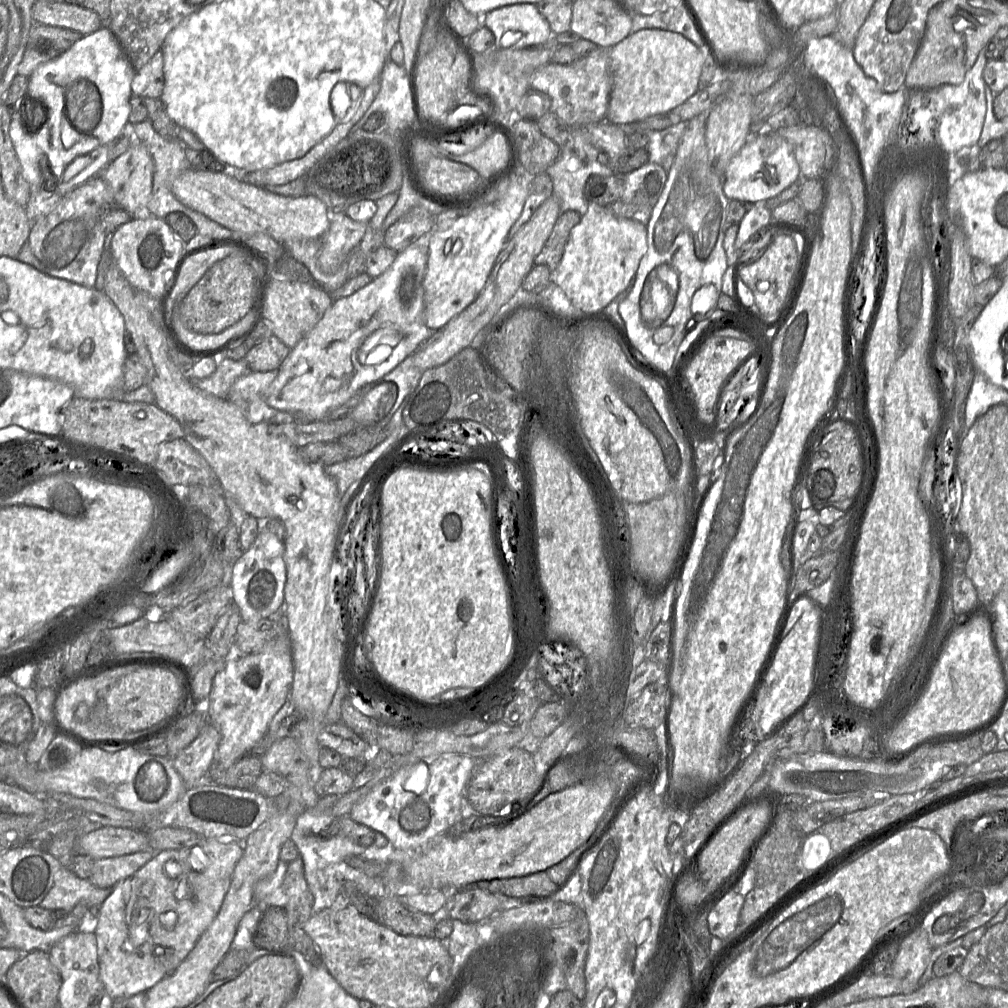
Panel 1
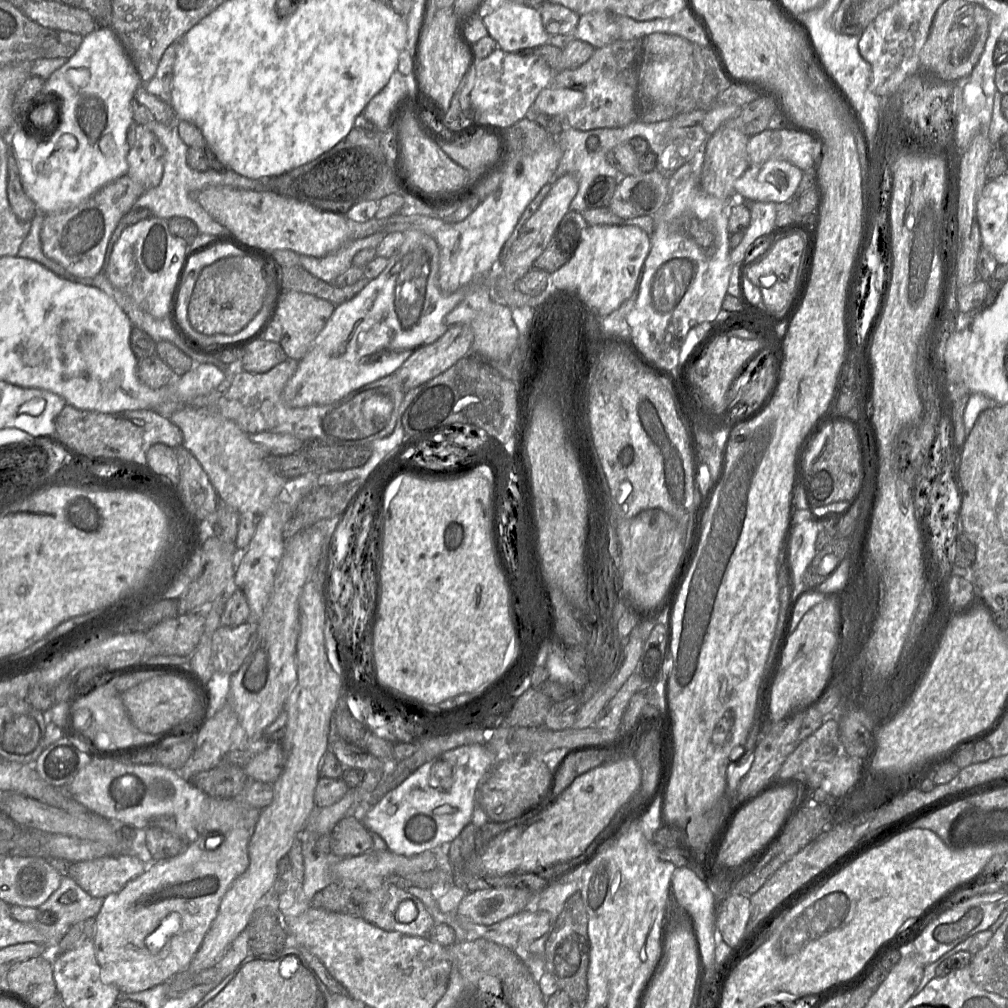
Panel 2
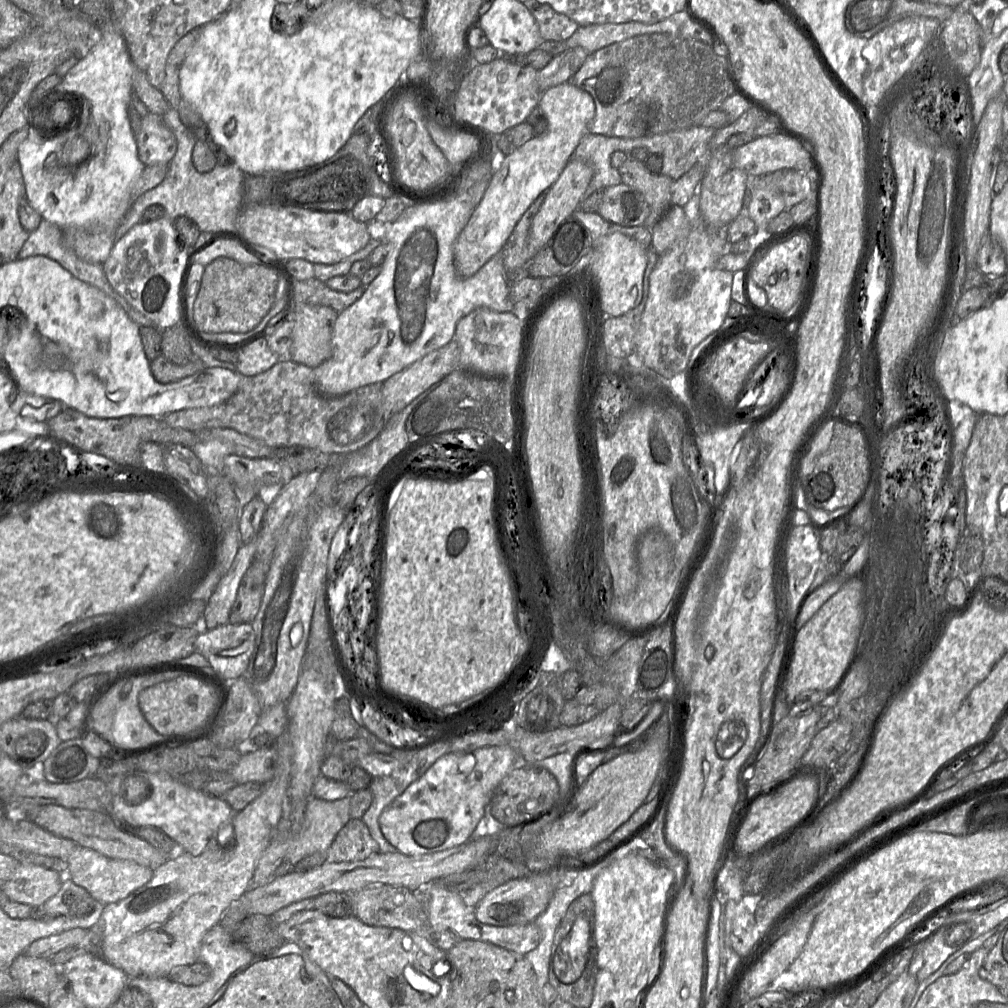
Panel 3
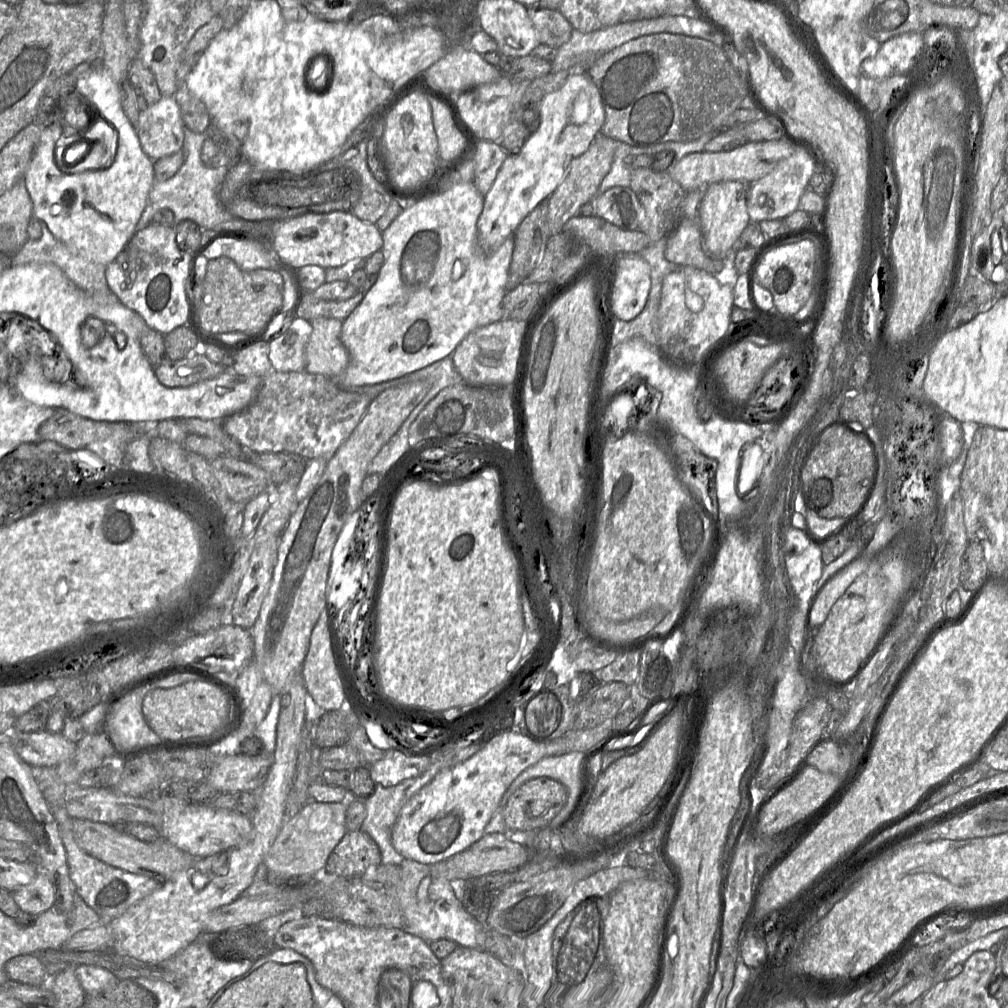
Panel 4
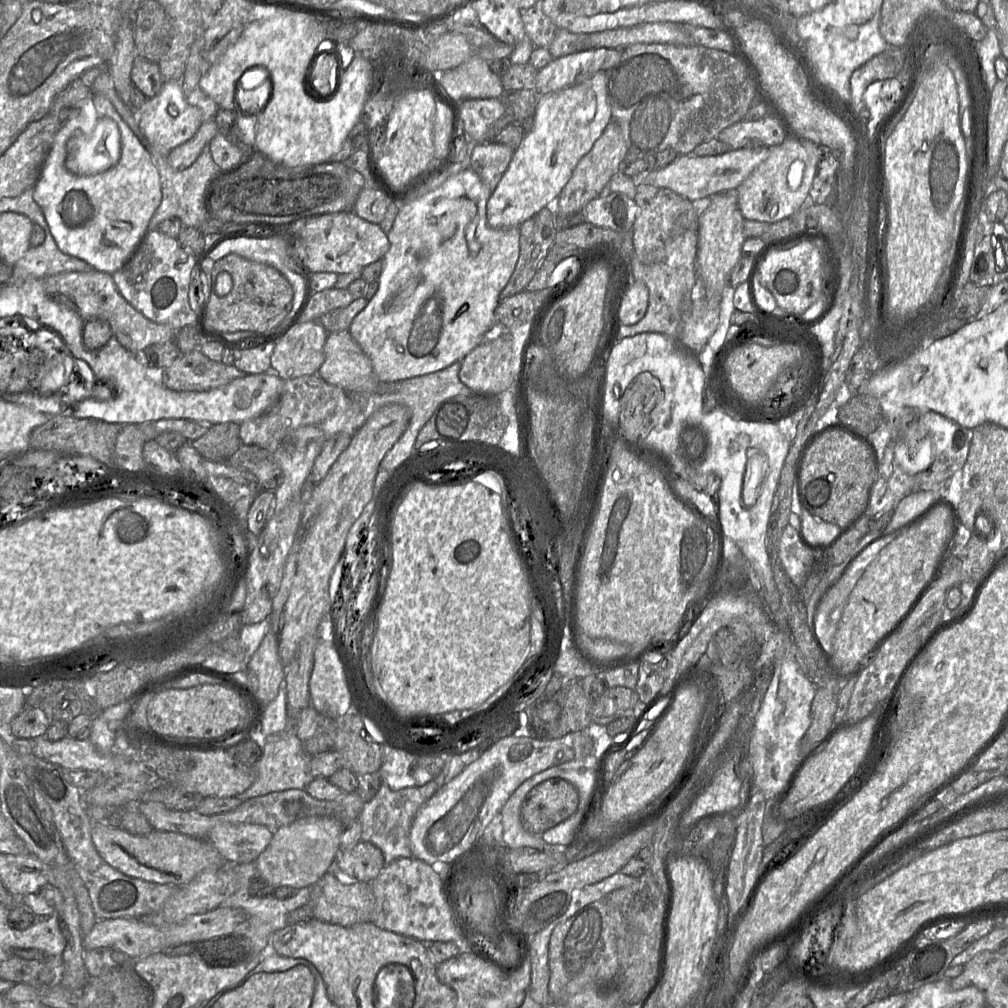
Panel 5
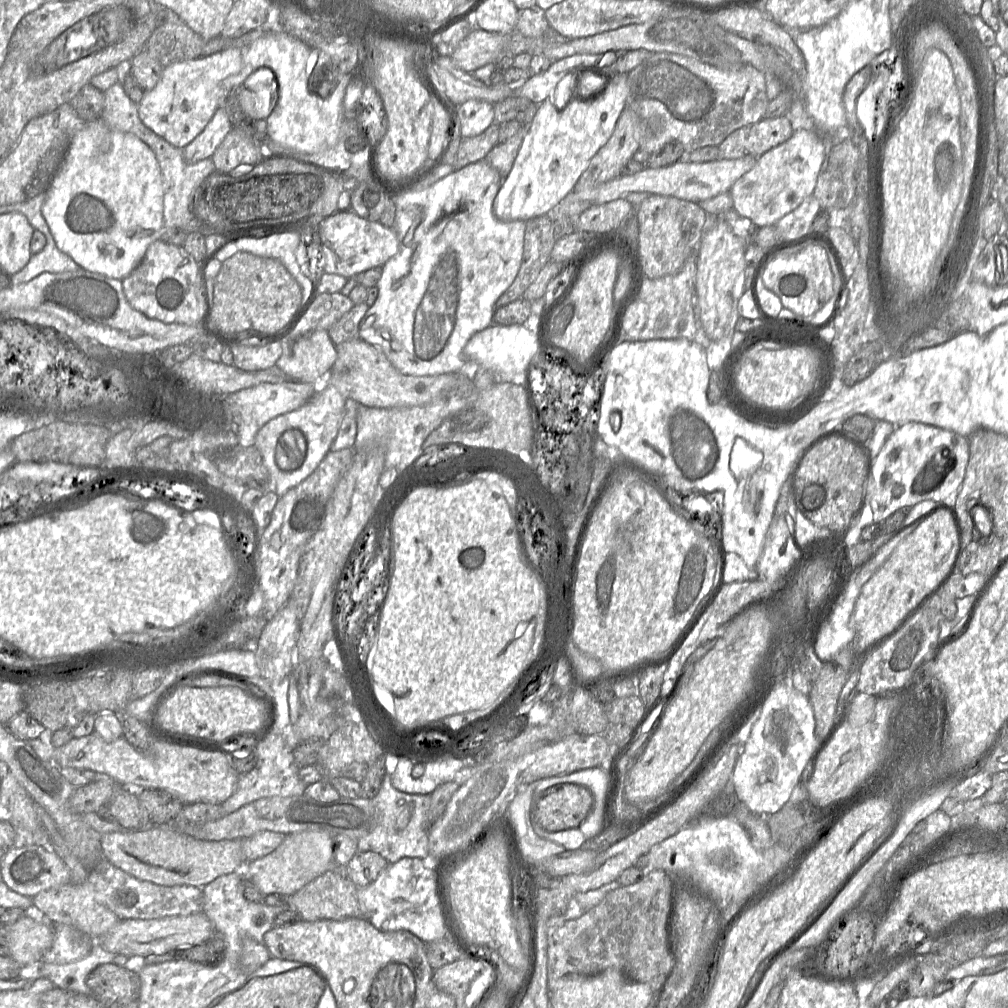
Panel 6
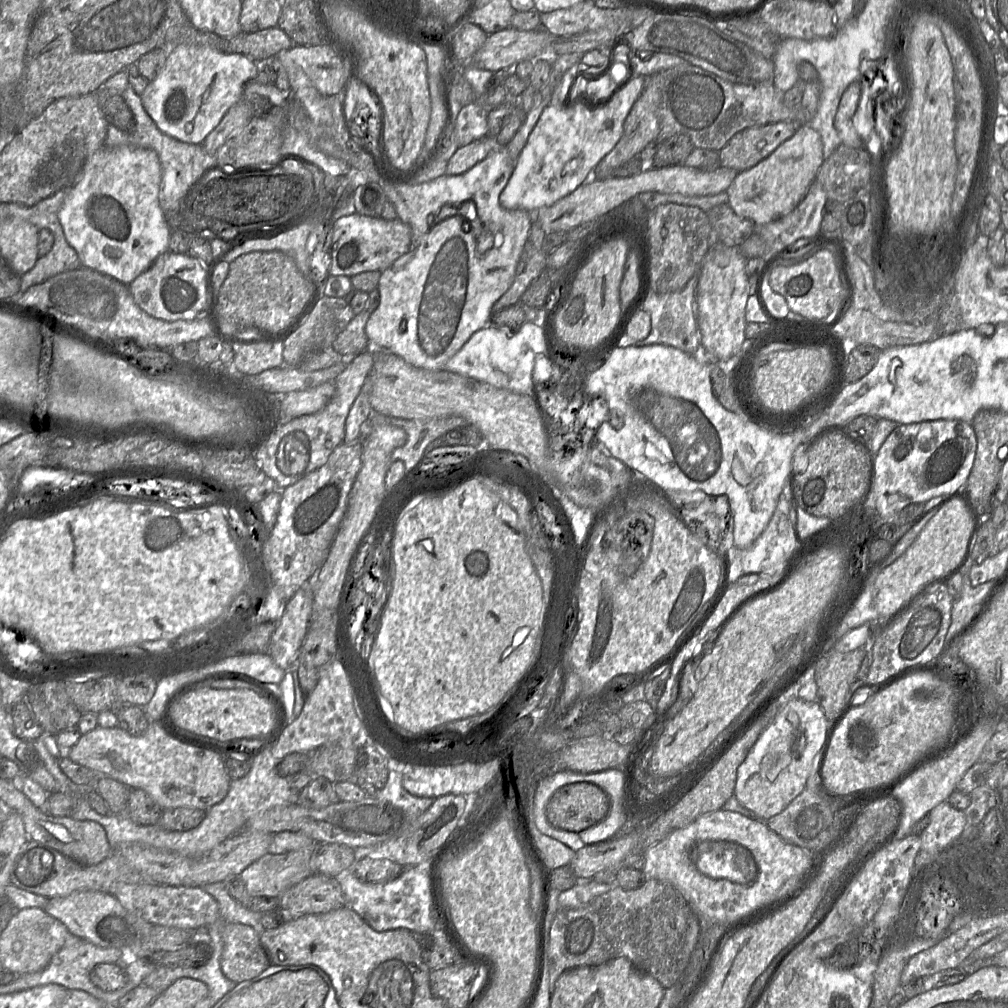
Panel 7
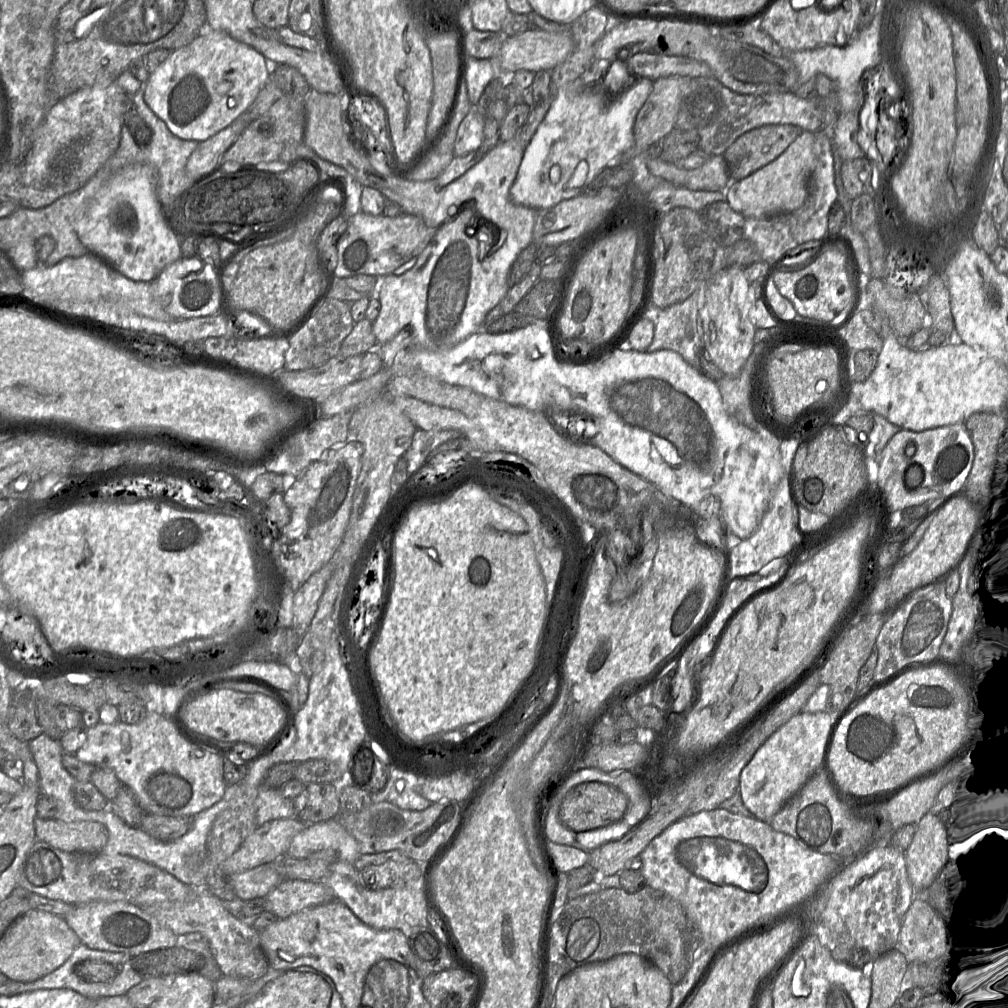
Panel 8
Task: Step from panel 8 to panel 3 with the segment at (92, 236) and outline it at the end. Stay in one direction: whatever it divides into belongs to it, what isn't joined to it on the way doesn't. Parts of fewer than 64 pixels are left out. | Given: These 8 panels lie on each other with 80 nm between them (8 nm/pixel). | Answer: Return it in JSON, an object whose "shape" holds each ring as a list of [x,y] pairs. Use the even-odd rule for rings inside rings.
{"shape":[[[112,21],[108,24],[98,27],[101,30],[101,37],[99,41],[91,48],[86,56],[81,58],[78,63],[71,68],[68,73],[62,78],[61,82],[57,86],[56,94],[69,94],[67,98],[78,105],[78,113],[81,113],[84,118],[84,124],[80,130],[76,130],[71,124],[69,127],[63,127],[63,134],[58,136],[61,126],[56,127],[52,130],[52,134],[45,131],[40,134],[36,131],[33,126],[29,124],[29,134],[27,138],[20,144],[18,148],[18,163],[21,168],[21,174],[25,185],[25,198],[29,204],[40,214],[42,219],[45,219],[52,224],[60,228],[79,227],[85,228],[91,231],[105,231],[105,230],[116,230],[120,225],[127,212],[131,207],[131,188],[133,181],[142,173],[145,164],[140,160],[137,149],[137,138],[133,134],[130,119],[129,119],[129,108],[133,97],[133,75],[136,70],[134,63],[132,62],[129,54],[125,39],[119,31],[117,25]]]}

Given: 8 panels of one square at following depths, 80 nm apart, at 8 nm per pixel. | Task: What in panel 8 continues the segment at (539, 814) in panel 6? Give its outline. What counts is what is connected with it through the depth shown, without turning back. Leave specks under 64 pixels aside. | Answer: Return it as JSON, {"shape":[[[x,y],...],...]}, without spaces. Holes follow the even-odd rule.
{"shape":[[[585,782],[575,786],[565,796],[560,806],[560,819],[568,829],[583,832],[620,821],[627,809],[627,796],[616,787],[600,782]]]}

